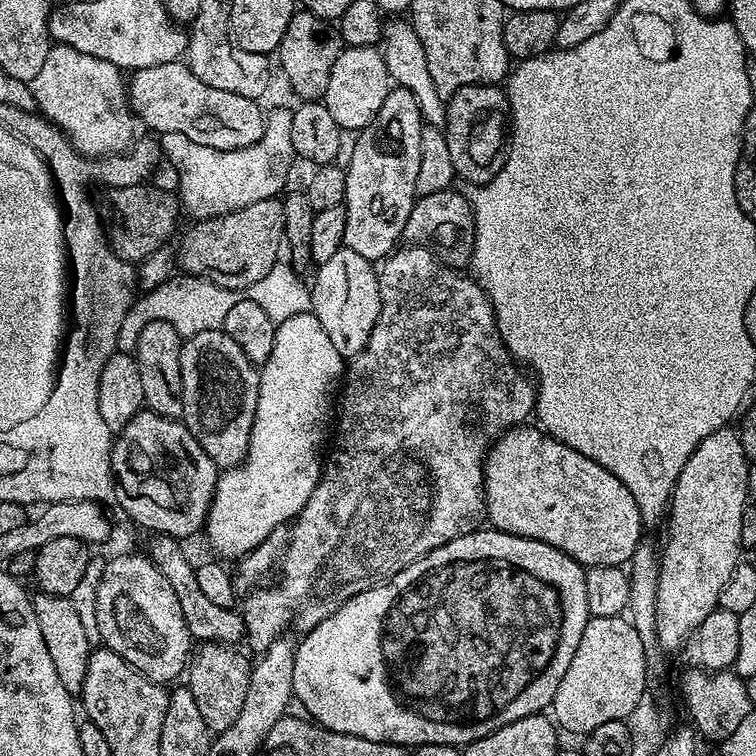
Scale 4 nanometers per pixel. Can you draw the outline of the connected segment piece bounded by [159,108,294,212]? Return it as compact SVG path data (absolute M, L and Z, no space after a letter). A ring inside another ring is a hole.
M289 109L269 111L261 140L244 149L232 149L229 152L196 145L183 134L161 135L159 141L163 159L169 160L174 170L178 170L178 199L181 205L213 204L216 210L239 212L254 202L279 197L285 191L284 183L288 180L288 171L294 161L291 120L292 112Z

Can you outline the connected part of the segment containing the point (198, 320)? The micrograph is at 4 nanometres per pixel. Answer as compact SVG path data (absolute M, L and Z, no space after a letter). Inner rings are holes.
M168 246L157 247L156 252L146 257L139 265L139 287L152 289L145 296L144 293L137 295L126 318L122 318L122 326L118 330L116 339L116 347L121 352L135 353L138 334L142 334L142 326L150 322L170 322L170 326L178 330L181 338L201 334L202 330L223 329L227 312L242 298L237 289L223 288L212 284L209 280L201 280L198 276L187 274L172 276L174 252L173 249L172 252L170 249L171 247Z

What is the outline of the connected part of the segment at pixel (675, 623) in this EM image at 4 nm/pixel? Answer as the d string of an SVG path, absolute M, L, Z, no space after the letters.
M725 426L710 434L694 454L682 466L676 485L672 491L670 515L666 520L668 545L663 545L658 578L658 602L656 603L656 640L661 649L680 648L684 639L690 637L700 627L703 619L718 608L720 595L726 582L742 560L740 535L742 534L742 510L749 507L748 469L750 461L742 450L739 431Z

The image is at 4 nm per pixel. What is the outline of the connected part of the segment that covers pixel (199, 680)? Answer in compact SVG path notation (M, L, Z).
M200 642L193 647L188 658L186 687L190 690L190 694L194 694L194 702L198 705L198 711L202 713L208 731L213 734L219 734L230 726L234 726L234 721L238 719L238 714L242 710L242 702L246 702L246 686L250 686L252 664L242 653L236 651L240 650L229 644Z

